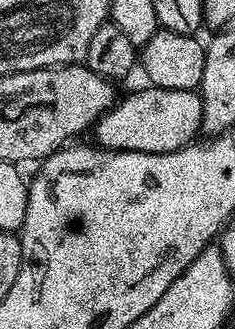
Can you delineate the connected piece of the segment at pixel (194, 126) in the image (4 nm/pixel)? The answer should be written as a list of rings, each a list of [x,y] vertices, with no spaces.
[[[146,85],[143,91],[134,91],[117,100],[105,111],[92,128],[93,142],[107,151],[139,151],[166,153],[195,142],[202,131],[202,96],[197,90],[164,89]]]

